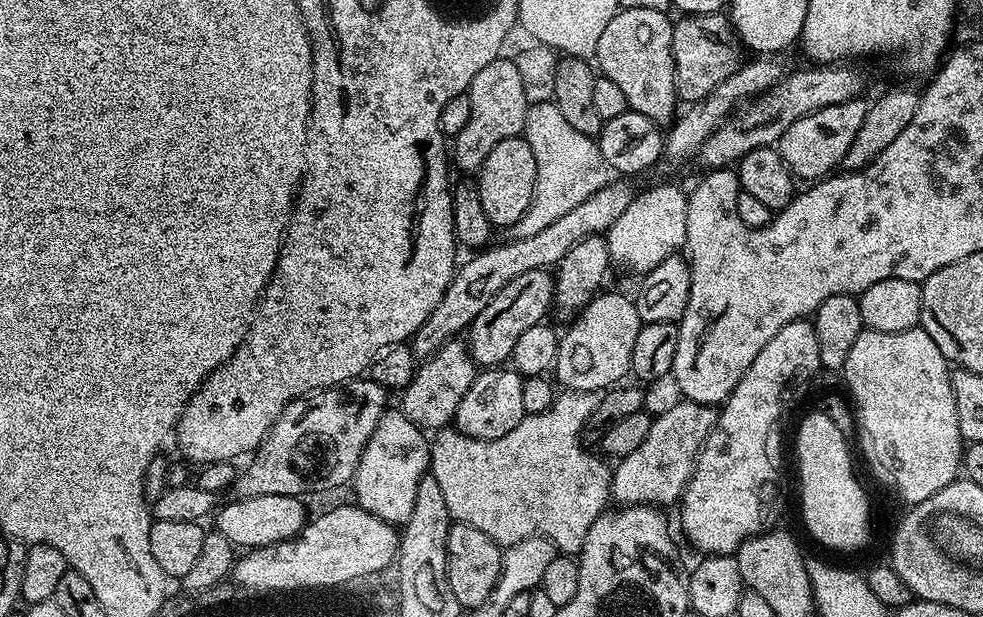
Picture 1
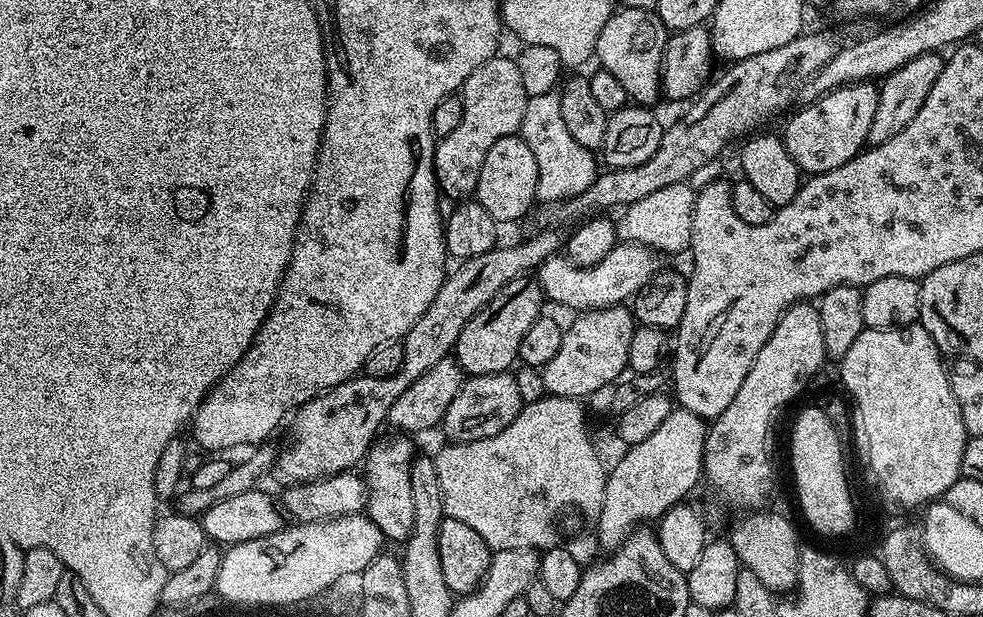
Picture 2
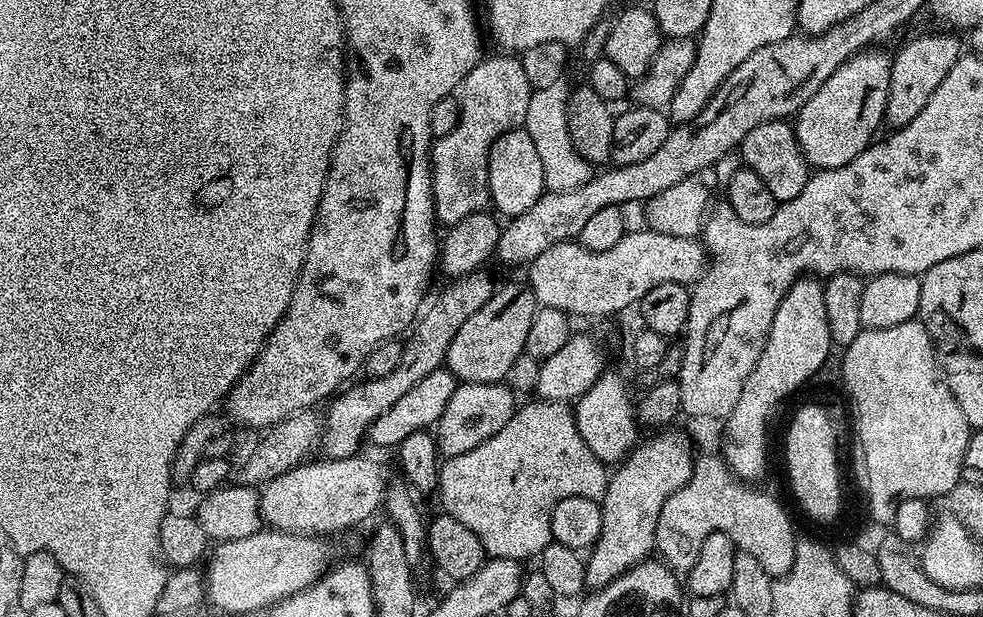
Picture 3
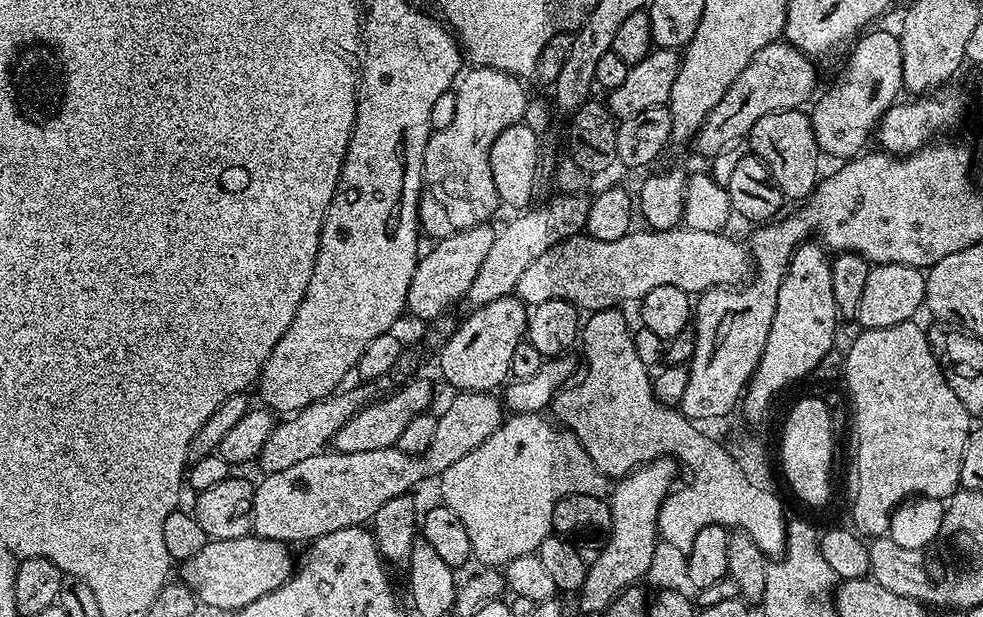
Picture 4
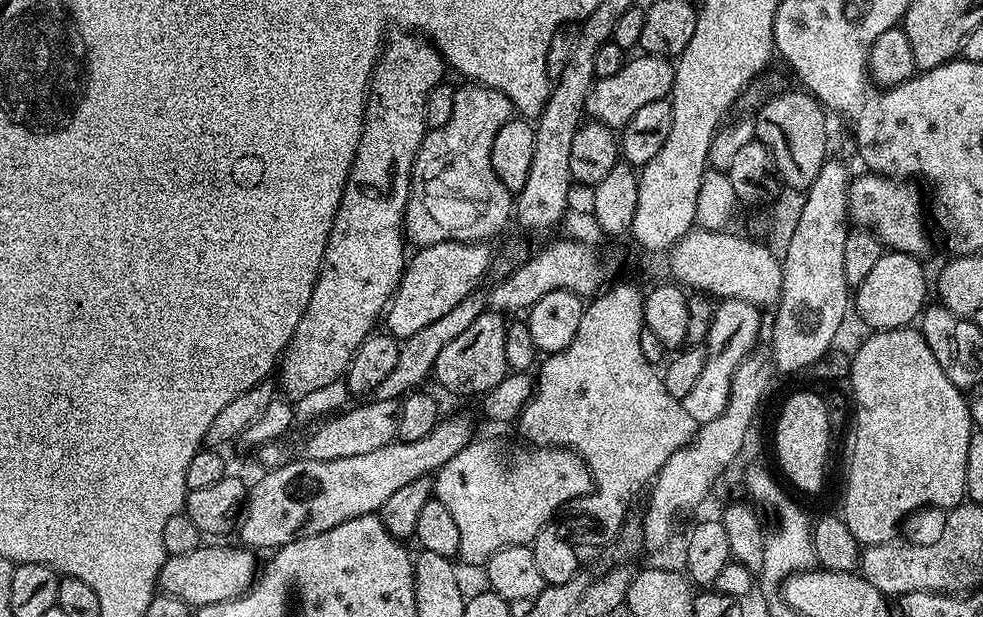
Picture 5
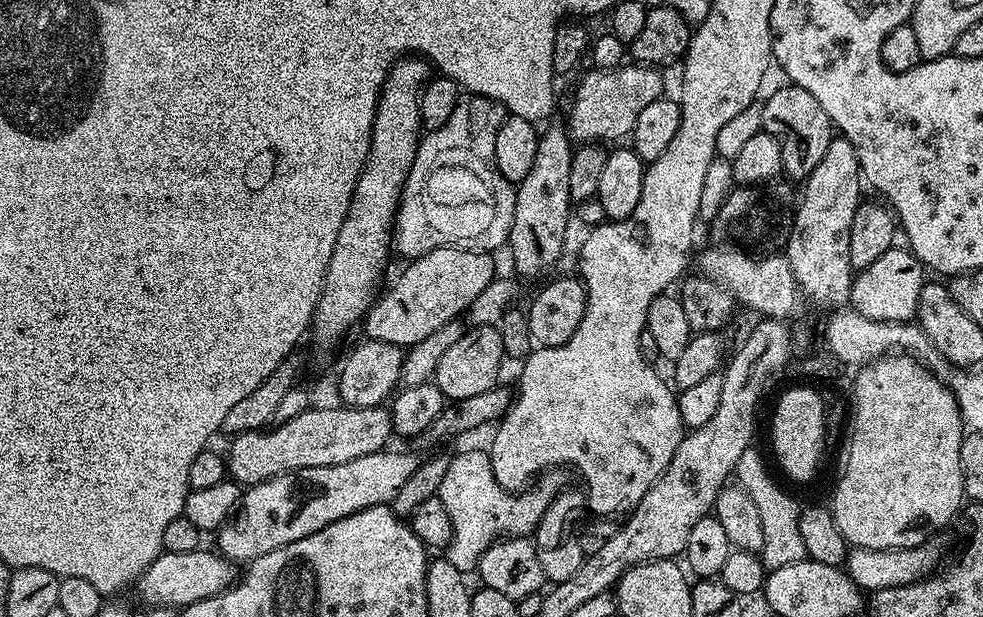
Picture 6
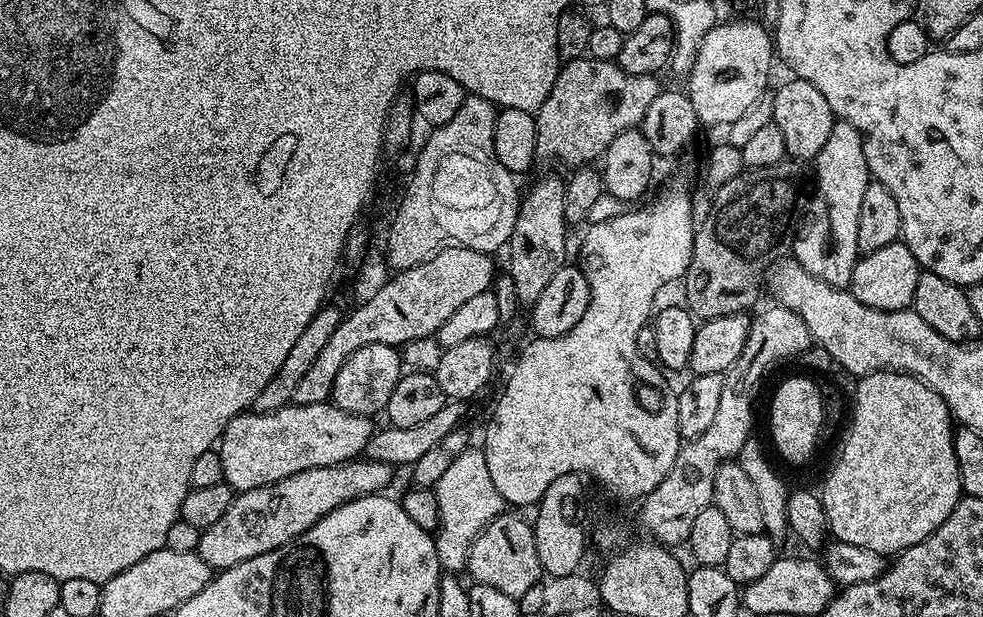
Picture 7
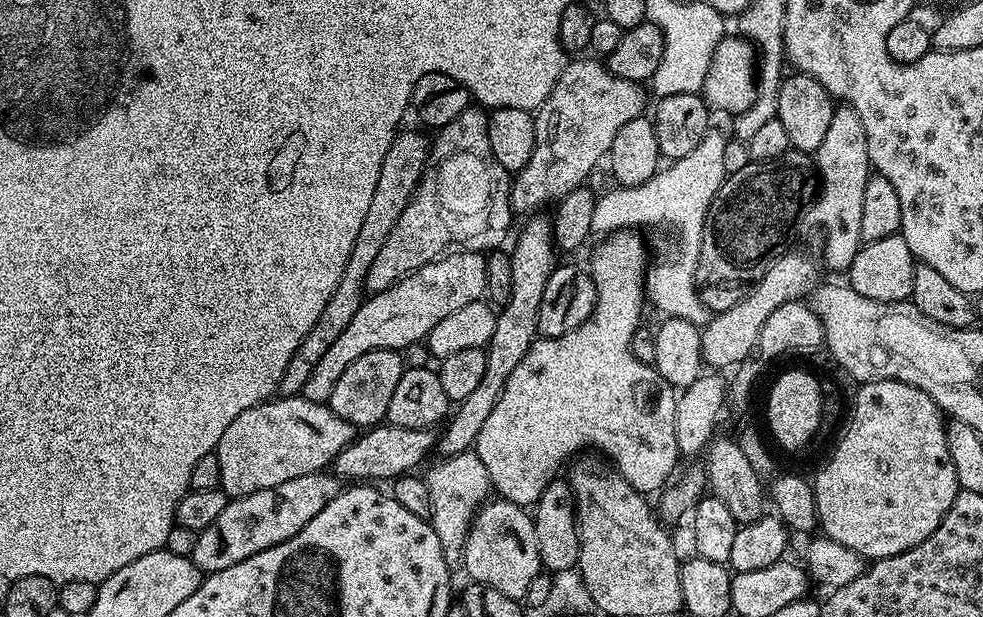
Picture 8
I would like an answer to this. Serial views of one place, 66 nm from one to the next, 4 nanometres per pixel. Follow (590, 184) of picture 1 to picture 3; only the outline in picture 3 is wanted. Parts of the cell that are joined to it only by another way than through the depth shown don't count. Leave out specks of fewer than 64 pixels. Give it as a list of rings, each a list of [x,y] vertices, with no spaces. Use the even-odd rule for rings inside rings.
[[[566,74],[558,77],[549,87],[533,90],[524,119],[524,129],[533,139],[542,162],[544,187],[550,192],[578,190],[578,186],[582,186],[594,175],[593,165],[587,164],[582,154],[574,150],[567,130],[566,110],[571,91],[572,83],[570,84],[569,75]]]

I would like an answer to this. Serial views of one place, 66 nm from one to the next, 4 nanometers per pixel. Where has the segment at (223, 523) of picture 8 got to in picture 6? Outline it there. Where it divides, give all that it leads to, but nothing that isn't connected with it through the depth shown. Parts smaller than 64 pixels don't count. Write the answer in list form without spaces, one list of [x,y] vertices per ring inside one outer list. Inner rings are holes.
[[[388,451],[366,454],[338,466],[294,470],[251,485],[243,493],[236,511],[215,533],[219,555],[233,562],[251,562],[262,554],[270,554],[270,550],[298,542],[298,538],[318,534],[318,530],[330,526],[330,522],[338,522],[338,518],[346,518],[370,506],[388,504],[421,461],[421,457],[412,452]]]

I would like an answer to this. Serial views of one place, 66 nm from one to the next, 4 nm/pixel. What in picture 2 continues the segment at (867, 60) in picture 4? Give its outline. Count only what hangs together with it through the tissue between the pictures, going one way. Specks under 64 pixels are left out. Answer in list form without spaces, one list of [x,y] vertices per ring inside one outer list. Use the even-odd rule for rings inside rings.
[[[859,80],[856,84],[844,84],[824,96],[815,97],[811,101],[813,104],[805,108],[797,107],[787,117],[782,139],[801,173],[817,176],[826,170],[838,170],[838,166],[863,152],[868,144],[870,122],[874,122],[874,110],[878,110],[879,97],[880,90],[875,83]]]

